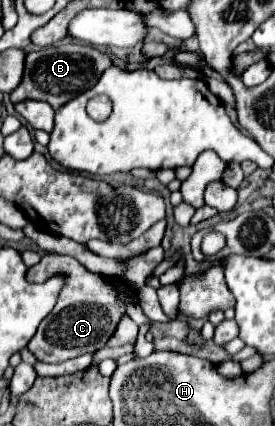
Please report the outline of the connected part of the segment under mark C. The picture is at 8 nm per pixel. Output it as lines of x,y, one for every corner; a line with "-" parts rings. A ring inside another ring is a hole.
46,252
38,264
28,268
26,278
30,282
34,280
46,280
54,272
66,272
68,282
66,288
62,288
58,296
56,308
42,320
38,326
38,332
28,342
28,350
40,360
40,362
64,362
70,358
76,358
80,354
92,354
106,346
106,342
112,338
112,334
118,328
118,322
122,316
126,316
128,300
136,296
134,288
124,280
112,280
102,274
94,274
88,268
84,268
76,258
64,256
58,252

